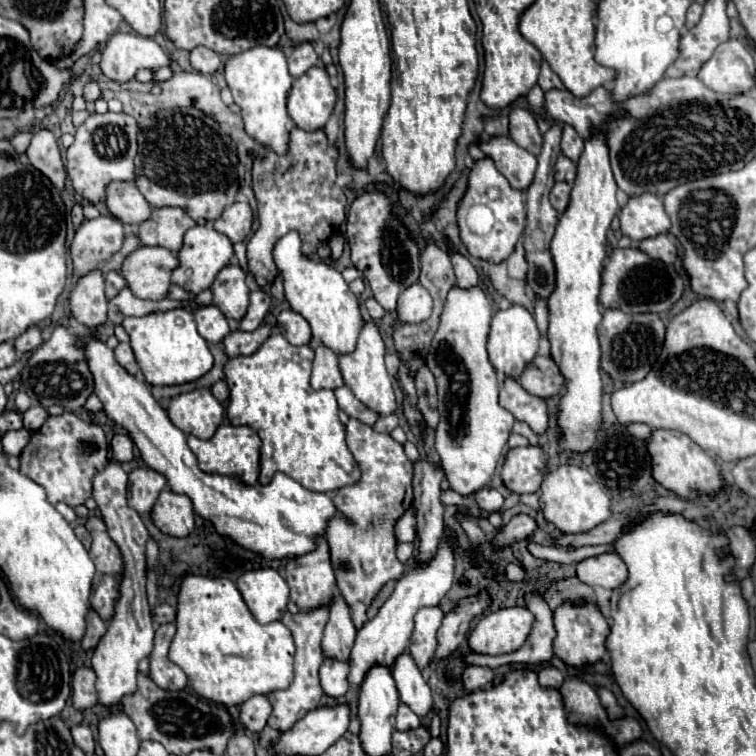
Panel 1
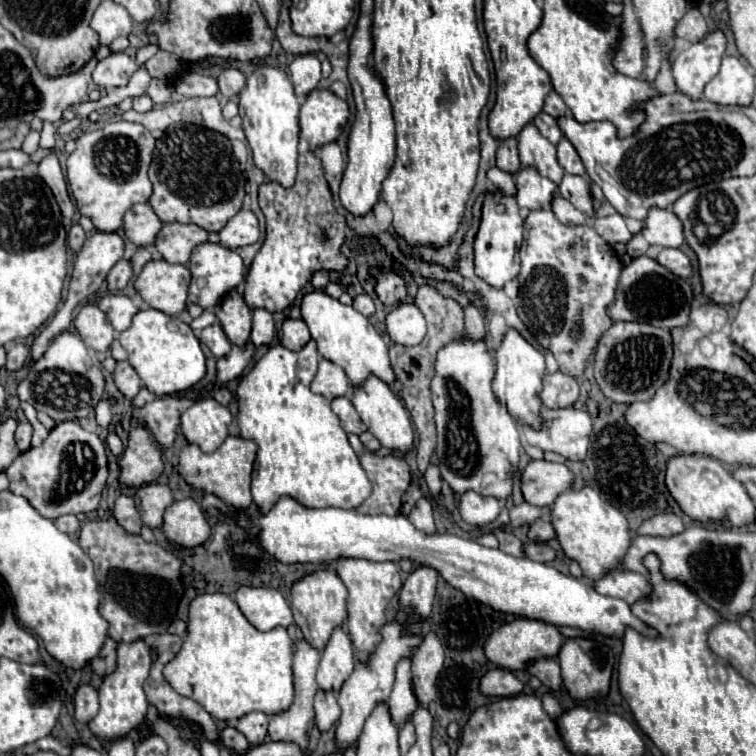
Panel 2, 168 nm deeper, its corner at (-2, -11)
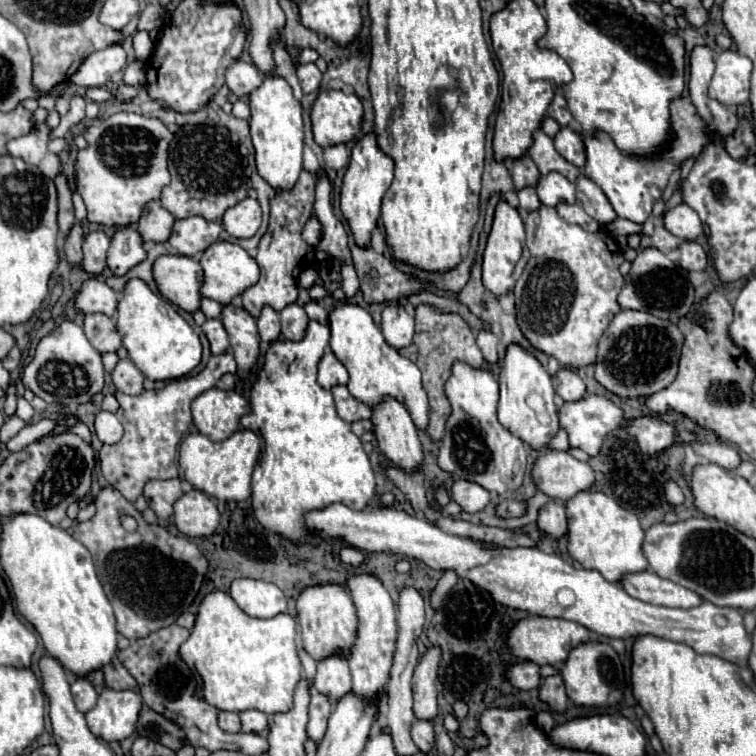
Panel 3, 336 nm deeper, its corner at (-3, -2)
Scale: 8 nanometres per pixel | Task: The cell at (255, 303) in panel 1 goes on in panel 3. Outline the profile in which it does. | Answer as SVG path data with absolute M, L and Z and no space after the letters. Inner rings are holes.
M266 305L260 313L260 317L256 319L256 323L258 323L258 333L260 333L262 341L272 343L272 341L278 339L278 335L280 335L280 317L272 307Z

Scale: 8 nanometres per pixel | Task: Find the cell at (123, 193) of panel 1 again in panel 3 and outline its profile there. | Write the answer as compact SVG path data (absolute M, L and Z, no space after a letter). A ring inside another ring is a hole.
M152 201L146 205L146 211L138 219L138 233L146 243L160 243L170 237L172 225L172 213L168 213L158 201Z

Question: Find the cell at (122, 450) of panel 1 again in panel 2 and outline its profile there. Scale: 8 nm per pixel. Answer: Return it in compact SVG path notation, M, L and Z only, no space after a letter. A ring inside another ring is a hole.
M109 432L109 434L105 436L105 444L107 444L107 448L109 448L115 456L121 456L121 454L123 454L123 442L121 442L121 438L119 438L115 432Z

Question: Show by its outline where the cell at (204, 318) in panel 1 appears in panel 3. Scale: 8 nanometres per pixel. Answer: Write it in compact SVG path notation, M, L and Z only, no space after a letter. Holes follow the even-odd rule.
M206 319L206 323L202 325L202 331L206 333L214 355L224 353L228 349L228 335L226 335L226 329L220 319Z

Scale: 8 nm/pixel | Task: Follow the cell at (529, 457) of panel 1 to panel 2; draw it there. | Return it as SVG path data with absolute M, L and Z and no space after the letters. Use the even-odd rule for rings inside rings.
M531 460L521 474L521 490L529 504L551 506L555 498L571 488L575 476L565 464Z

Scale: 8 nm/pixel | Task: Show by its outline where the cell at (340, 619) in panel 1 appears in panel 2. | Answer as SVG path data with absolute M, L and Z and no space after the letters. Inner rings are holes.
M335 628L317 668L319 690L339 692L355 666L353 644L343 628Z

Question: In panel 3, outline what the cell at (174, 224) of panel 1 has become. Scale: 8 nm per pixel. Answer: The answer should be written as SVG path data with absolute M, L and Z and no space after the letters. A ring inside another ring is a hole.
M186 217L178 219L172 227L172 235L168 243L180 253L180 255L196 255L204 251L208 245L212 245L222 231L222 223L206 221L204 217Z

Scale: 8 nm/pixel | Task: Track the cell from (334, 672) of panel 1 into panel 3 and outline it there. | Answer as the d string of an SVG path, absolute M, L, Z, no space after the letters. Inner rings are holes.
M312 689L312 701L310 701L310 721L308 721L308 737L312 741L320 741L328 727L328 717L332 713L332 703L326 695Z

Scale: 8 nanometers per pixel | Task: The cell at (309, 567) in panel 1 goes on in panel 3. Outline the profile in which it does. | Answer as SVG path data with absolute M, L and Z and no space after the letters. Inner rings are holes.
M326 583L326 585L304 587L296 599L296 609L298 609L302 647L312 659L320 661L332 655L332 651L344 651L344 655L348 655L352 647L352 639L356 635L358 619L352 597L348 595L348 589L344 585Z

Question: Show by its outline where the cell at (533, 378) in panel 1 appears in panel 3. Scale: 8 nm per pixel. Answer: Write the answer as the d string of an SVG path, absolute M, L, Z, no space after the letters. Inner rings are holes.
M558 369L558 373L552 377L552 383L562 401L578 401L586 393L584 381L572 369Z

